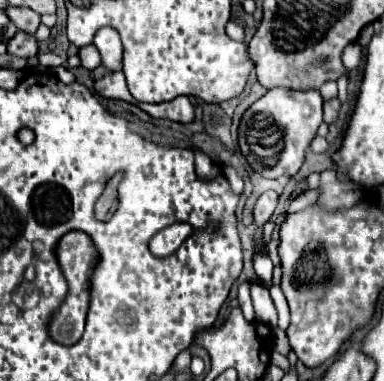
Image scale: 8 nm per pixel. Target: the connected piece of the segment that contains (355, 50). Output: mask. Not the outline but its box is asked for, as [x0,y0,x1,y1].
[342,42,364,70]

